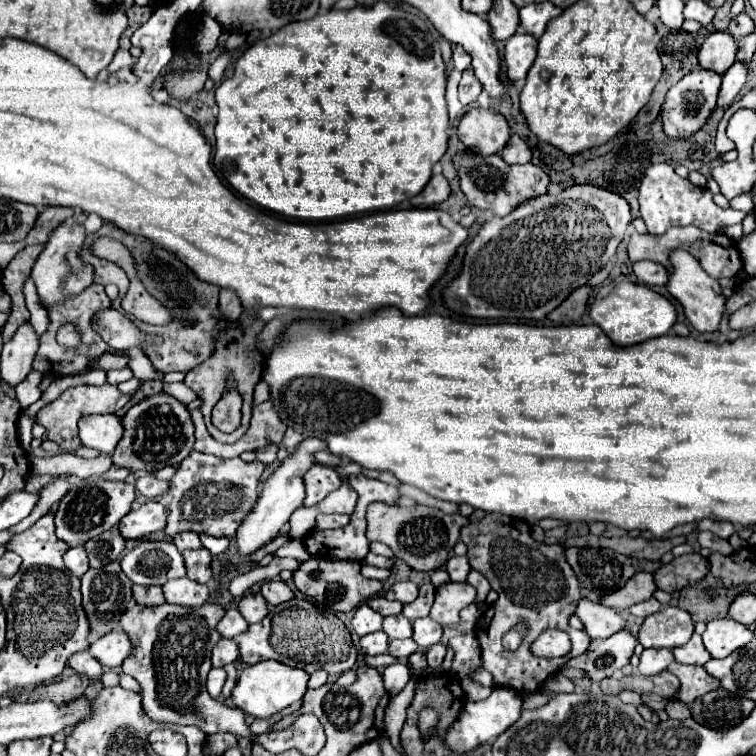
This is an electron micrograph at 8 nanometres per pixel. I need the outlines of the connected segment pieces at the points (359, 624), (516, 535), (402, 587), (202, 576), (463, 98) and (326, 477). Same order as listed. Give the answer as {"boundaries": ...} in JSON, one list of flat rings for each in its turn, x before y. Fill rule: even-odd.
{"boundaries":[[[366,603,360,605,354,613,354,619,352,619,352,627,354,631,362,637,366,633,374,633,378,631,382,625,382,615,378,615,374,609,370,609]],[[474,511,468,519,470,523,462,527,460,539,468,547,470,567,482,573,490,581,492,589,500,595,498,601,490,605,486,613,482,613,480,629,476,633,480,641,480,649,482,649,484,669,492,673,494,685,506,685,516,691,536,693,542,687,542,683,552,673,558,671,560,663,566,663,568,659,582,655,588,649,590,637,584,631,576,631,568,625,568,619,574,613,574,607,580,599,578,579,564,557,562,545,536,543,530,535,530,525,526,521,508,517,508,523,506,523,502,521,502,515,492,515,486,511],[520,617,528,621,530,631,526,635,526,643,522,643,522,647,512,653,512,651,506,651,500,641,502,641,502,635],[546,629,566,631,572,639,572,651,564,657,554,657,554,659,536,657,530,651,530,647]],[[400,581,400,583,394,583,384,595,386,599,398,599,402,603,410,603,418,597,418,585,414,585,412,581]],[[186,549,182,551,186,559,186,569,188,577,198,581,198,583,208,583,212,579,212,555,208,549]],[[468,67,464,73,462,73,462,79,460,79,460,85,458,85,458,99,462,105,472,105,478,95,482,91,482,85,478,83,472,67]],[[314,465,304,475,304,483,306,483,304,505,310,507,310,505,316,505,318,501,322,501,330,491,338,489,340,487,340,477,332,467]]]}

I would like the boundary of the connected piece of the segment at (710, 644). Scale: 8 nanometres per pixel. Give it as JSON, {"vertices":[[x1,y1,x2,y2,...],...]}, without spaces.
{"vertices":[[724,617,724,619,710,621,706,625,702,639,704,639,708,653,716,659,722,659,722,657,730,655,732,651,736,651,738,647,750,643,752,631,746,625,736,623,730,617]]}

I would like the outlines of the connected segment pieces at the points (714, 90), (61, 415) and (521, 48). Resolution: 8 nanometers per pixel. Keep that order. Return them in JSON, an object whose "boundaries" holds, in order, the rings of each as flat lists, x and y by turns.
{"boundaries":[[[706,69,692,71,682,81,678,81,668,91,666,101,662,105,662,111,660,111,660,117,662,117,662,123,664,123,664,133,668,137,674,137,674,139,694,135,706,123,712,109,716,107,716,97,718,97,718,91,720,91,720,83,722,83,722,77,718,73,706,71]],[[78,385,66,389,62,395,57,399,48,403,46,407,40,409,38,413,38,423,46,427,46,433,48,433,48,439,50,441,56,441,60,445,60,449,64,451,74,451,76,447,80,447,81,441,76,429,76,423,82,415,90,415,90,413,116,413,118,409,122,409,125,404,133,396,132,394,122,394,114,385]],[[518,31,508,39,504,59,506,59,506,75,512,81,526,79,526,75,536,59,536,47,538,47,536,37,530,33,524,33,524,31]]]}

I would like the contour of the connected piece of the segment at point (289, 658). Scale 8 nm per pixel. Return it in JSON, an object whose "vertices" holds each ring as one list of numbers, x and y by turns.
{"vertices":[[292,599,278,607,270,607,266,619,250,625,246,633,236,637,236,643,240,645,240,659,248,665,258,663,260,659,274,659,308,673,326,669,328,675,338,675,352,669,356,663,356,647,350,631,346,629,344,639,344,623,334,613,318,609,308,599]]}

